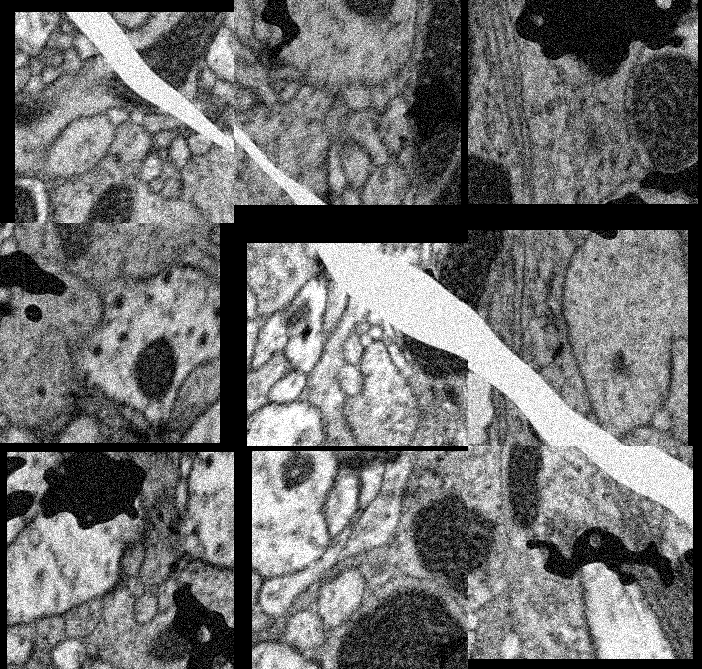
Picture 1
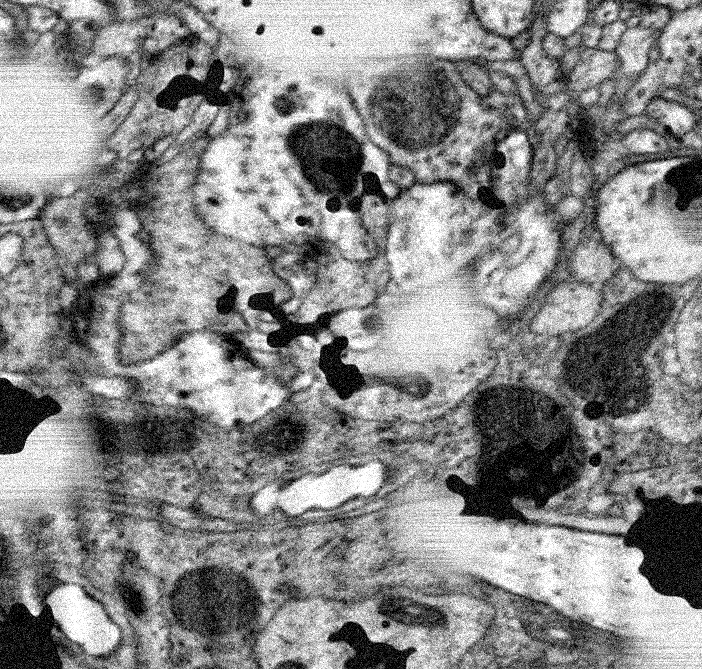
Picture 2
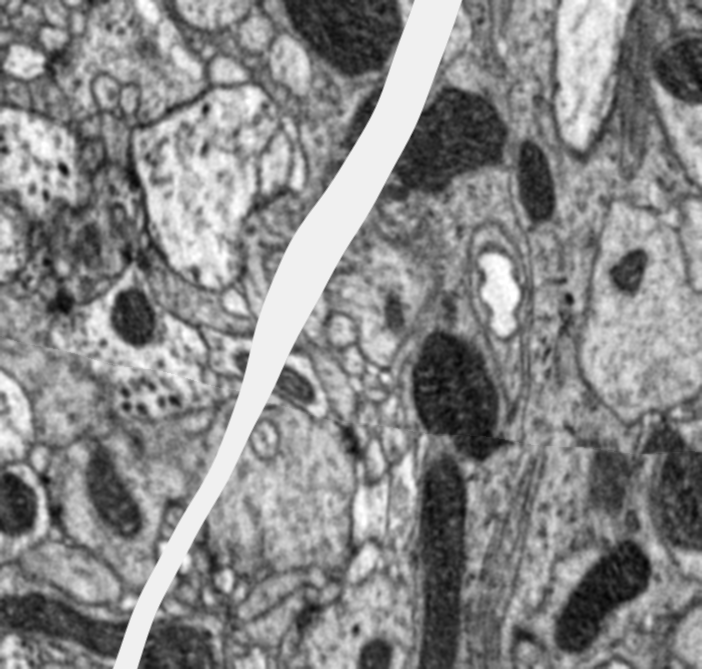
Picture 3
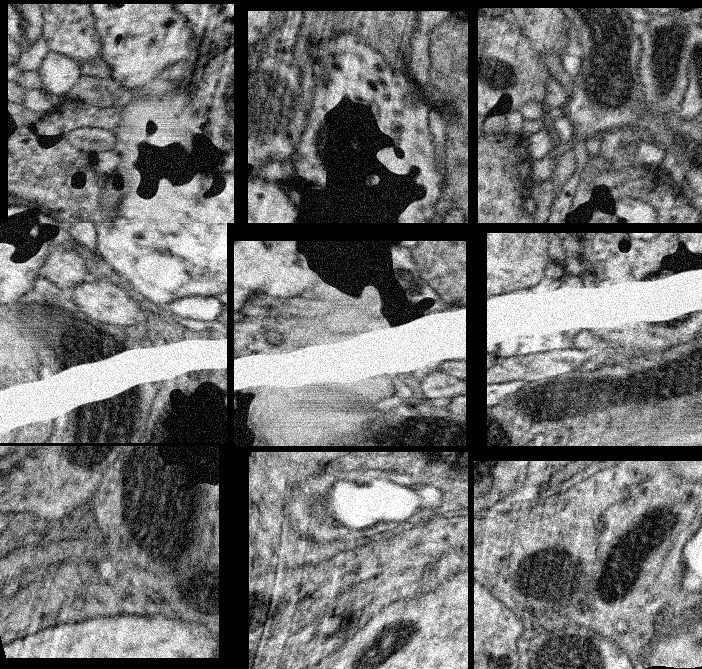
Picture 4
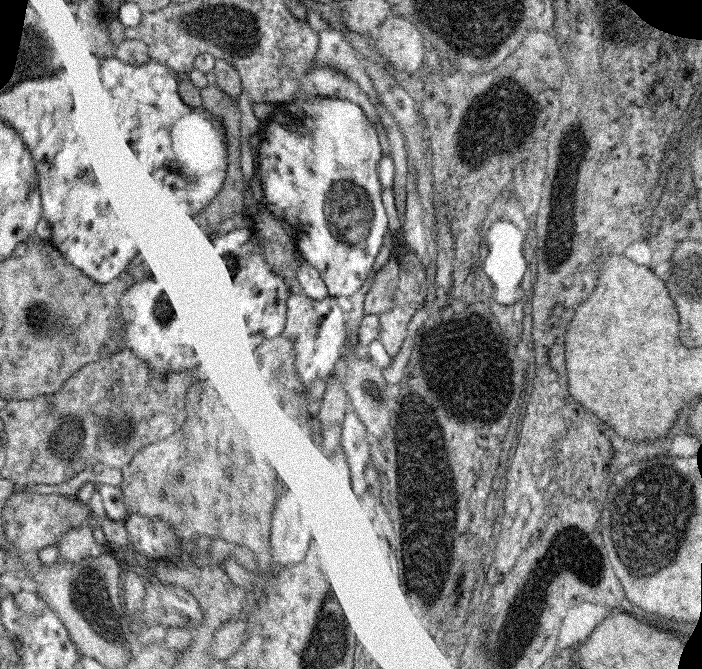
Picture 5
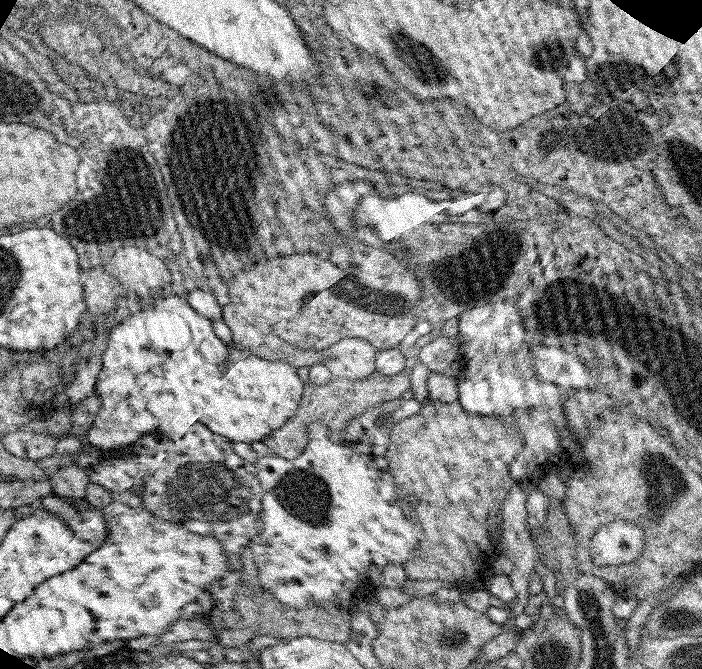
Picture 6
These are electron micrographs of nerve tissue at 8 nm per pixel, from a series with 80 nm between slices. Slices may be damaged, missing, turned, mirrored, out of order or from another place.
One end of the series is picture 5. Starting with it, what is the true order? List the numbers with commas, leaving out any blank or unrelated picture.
5, 1, 3, 4, 6, 2

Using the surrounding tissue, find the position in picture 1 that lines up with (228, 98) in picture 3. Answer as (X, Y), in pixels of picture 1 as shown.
(276, 564)

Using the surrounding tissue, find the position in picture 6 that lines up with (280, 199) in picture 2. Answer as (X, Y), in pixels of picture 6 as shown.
(365, 496)

